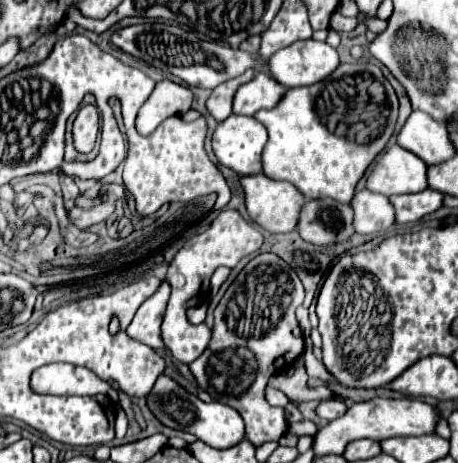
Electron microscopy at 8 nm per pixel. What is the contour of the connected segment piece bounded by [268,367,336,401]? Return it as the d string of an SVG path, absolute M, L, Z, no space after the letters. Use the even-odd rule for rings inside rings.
M296 367L292 375L272 375L268 387L276 387L280 391L284 391L288 395L290 401L310 401L310 399L332 399L336 397L336 393L324 383L316 389L308 389L306 385L308 375L304 371L304 367Z

